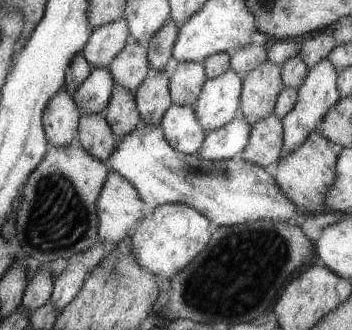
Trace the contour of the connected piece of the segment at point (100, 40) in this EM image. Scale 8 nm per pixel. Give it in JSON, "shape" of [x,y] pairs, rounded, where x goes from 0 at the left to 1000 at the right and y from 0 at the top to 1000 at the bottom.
{"shape":[[[338,55],[327,67],[270,85],[230,167],[259,203],[310,203],[366,121],[358,64]]]}

